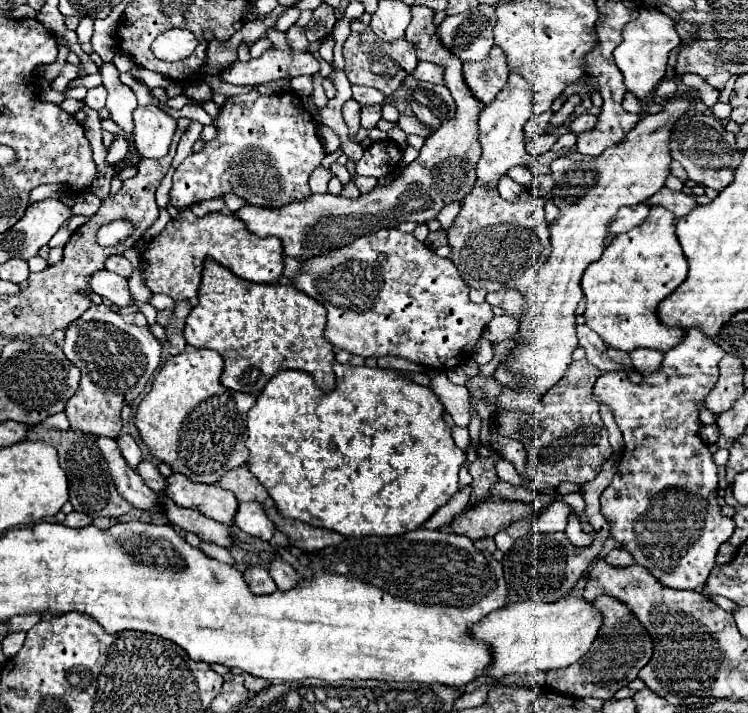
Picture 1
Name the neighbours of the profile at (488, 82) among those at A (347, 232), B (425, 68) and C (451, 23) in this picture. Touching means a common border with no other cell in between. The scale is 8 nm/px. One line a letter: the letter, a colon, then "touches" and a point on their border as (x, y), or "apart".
A: touches (468, 88)
B: apart
C: touches (480, 60)

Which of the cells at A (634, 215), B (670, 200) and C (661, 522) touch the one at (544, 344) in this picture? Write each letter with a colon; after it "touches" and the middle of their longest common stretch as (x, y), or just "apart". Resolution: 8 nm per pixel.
A: touches (618, 210)
B: touches (654, 194)
C: touches (576, 335)

